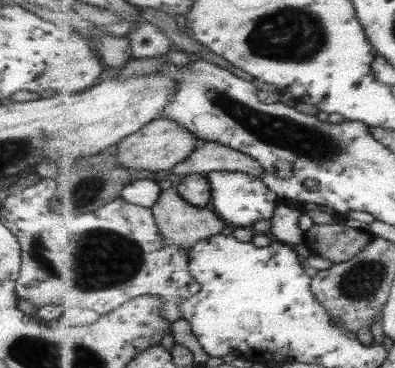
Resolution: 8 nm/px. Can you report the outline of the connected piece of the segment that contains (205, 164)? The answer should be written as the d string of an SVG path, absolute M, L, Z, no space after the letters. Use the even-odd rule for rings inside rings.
M205 141L190 158L171 169L172 175L178 179L196 173L207 174L216 171L246 172L260 179L264 174L264 167L252 156L247 156L228 145Z

